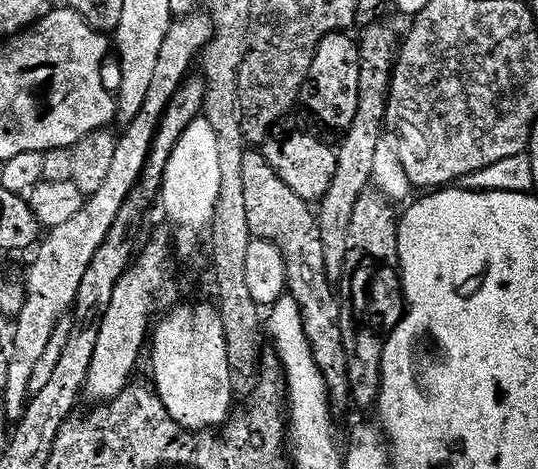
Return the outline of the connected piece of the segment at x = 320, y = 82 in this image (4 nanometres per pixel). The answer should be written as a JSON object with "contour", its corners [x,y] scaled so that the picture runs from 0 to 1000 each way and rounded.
{"contour":[[[639,66],[619,68],[586,107],[578,149],[559,186],[558,220],[569,222],[604,264],[647,267],[667,235],[667,132],[671,104],[665,87]]]}

